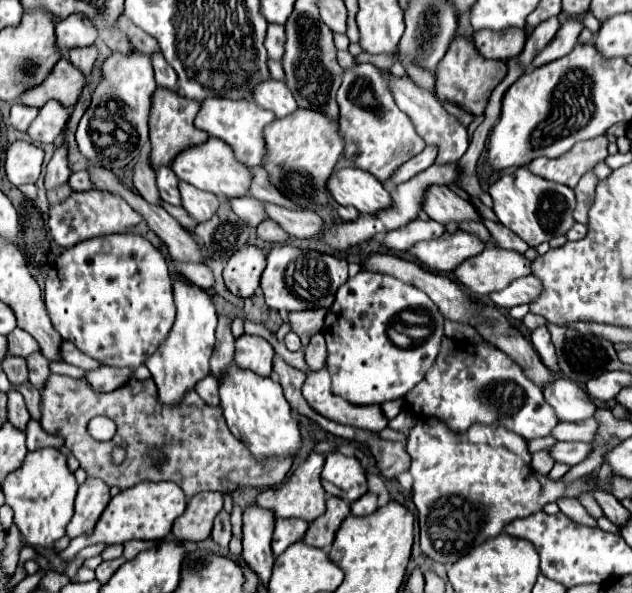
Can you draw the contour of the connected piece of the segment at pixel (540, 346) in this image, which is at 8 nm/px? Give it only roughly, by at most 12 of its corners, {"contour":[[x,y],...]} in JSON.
{"contour":[[548,328],[534,330],[530,340],[544,366],[560,372]]}

